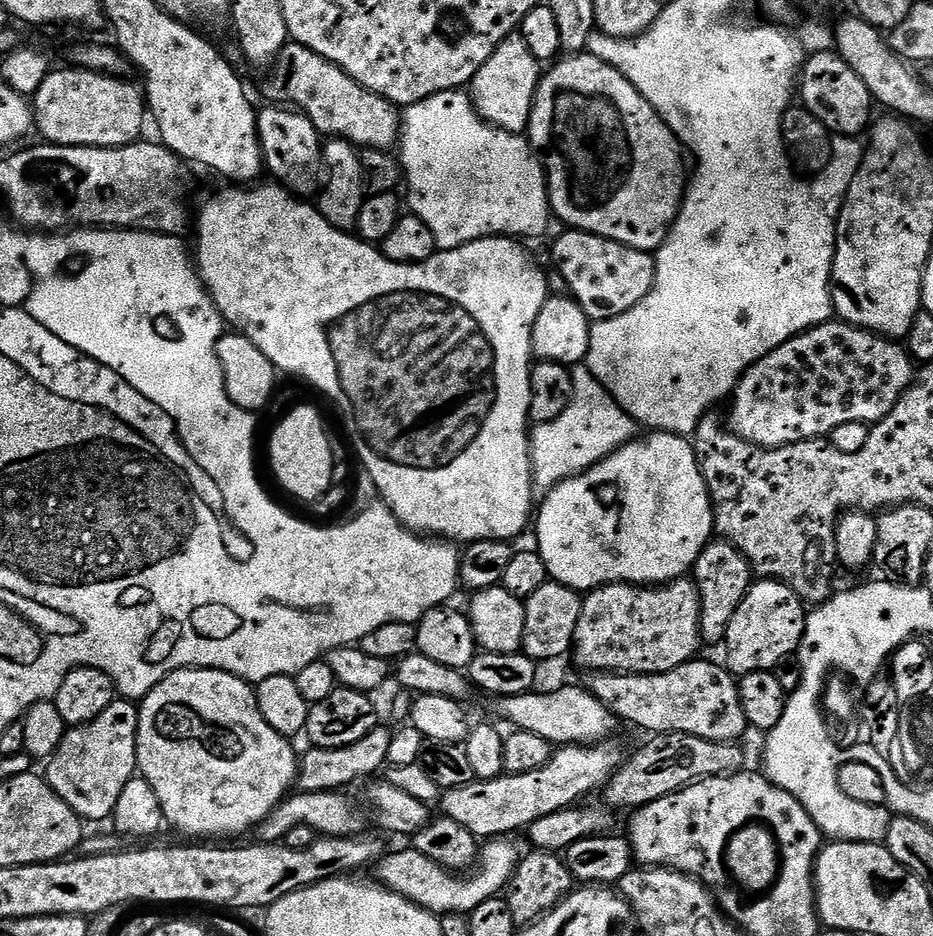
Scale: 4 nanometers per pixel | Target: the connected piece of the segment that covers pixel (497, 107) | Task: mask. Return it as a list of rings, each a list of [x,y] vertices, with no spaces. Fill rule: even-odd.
[[[518,34],[507,36],[480,67],[478,74],[474,74],[470,95],[476,113],[485,124],[492,124],[495,128],[517,134],[527,133],[541,75],[541,61],[530,54],[530,46],[526,46],[526,42]]]

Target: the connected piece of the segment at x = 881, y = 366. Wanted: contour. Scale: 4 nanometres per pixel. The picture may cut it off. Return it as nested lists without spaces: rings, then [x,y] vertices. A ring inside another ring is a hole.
[[[829,322],[820,324],[810,331],[804,332],[800,336],[790,338],[782,346],[778,346],[770,354],[766,354],[757,364],[750,366],[744,375],[740,377],[736,383],[730,397],[732,405],[728,408],[728,420],[726,416],[726,424],[733,434],[738,438],[742,438],[746,442],[755,444],[757,448],[781,448],[787,444],[797,444],[803,440],[819,440],[821,438],[831,437],[834,430],[838,430],[838,426],[843,426],[845,422],[862,422],[869,426],[876,424],[882,418],[886,418],[886,414],[894,407],[896,401],[900,399],[914,379],[914,361],[908,354],[908,349],[903,343],[897,342],[895,339],[887,336],[878,336],[875,332],[868,332],[865,328],[856,328],[853,324],[845,324],[843,322]]]

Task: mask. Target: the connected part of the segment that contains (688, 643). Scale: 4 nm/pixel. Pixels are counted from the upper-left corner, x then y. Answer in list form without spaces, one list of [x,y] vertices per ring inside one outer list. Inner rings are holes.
[[[681,578],[663,586],[641,586],[639,584],[605,584],[602,588],[595,588],[593,592],[583,597],[584,605],[582,614],[578,614],[578,630],[574,630],[574,642],[572,643],[571,659],[576,659],[576,664],[588,672],[634,672],[641,676],[646,674],[658,674],[669,672],[678,666],[682,666],[687,660],[693,659],[696,652],[702,648],[700,639],[700,592],[691,579]]]

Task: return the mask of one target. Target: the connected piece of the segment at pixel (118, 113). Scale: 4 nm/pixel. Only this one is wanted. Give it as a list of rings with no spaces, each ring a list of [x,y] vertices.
[[[67,66],[61,72],[49,71],[48,77],[31,97],[34,128],[49,144],[86,146],[87,148],[121,148],[135,144],[144,132],[146,100],[141,89],[127,84],[127,79],[88,72]]]

